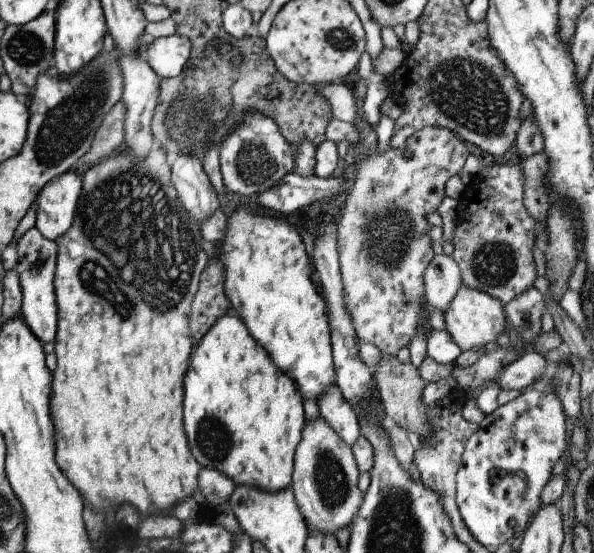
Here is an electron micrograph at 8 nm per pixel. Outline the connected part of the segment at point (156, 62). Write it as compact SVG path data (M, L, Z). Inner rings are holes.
M173 34L151 39L148 50L144 52L144 57L159 79L175 78L180 76L185 69L190 53L190 40L184 36Z

